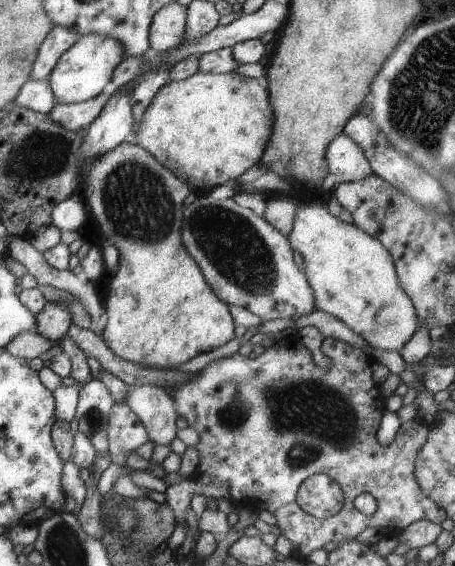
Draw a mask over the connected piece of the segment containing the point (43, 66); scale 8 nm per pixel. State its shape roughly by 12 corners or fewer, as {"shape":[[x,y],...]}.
{"shape":[[52,26],[32,63],[29,79],[47,79],[58,57],[79,38]]}

